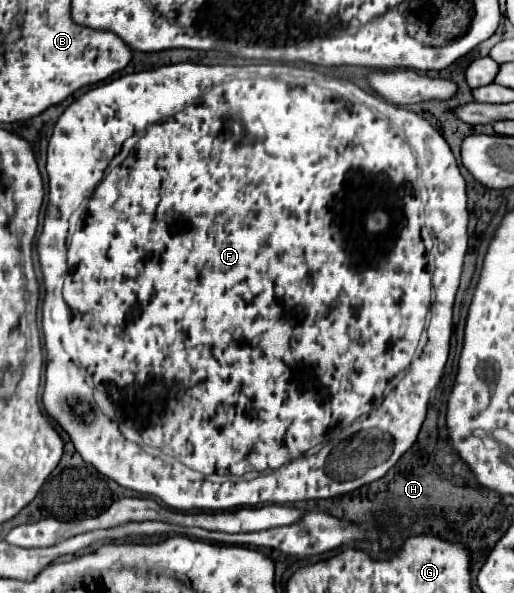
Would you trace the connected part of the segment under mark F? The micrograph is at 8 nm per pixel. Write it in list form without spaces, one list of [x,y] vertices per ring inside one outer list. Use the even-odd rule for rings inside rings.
[[[234,55],[224,61],[226,63],[216,65],[187,61],[162,65],[150,71],[130,73],[100,87],[94,87],[86,91],[80,99],[76,99],[60,115],[48,143],[46,169],[50,179],[50,193],[44,229],[38,237],[38,255],[44,269],[46,285],[46,299],[42,309],[42,331],[46,335],[48,349],[46,383],[42,395],[46,411],[54,415],[64,431],[72,437],[74,447],[82,455],[82,459],[92,463],[102,475],[114,479],[122,487],[146,493],[158,502],[162,501],[165,506],[180,511],[226,511],[260,503],[282,505],[308,499],[328,499],[340,493],[350,493],[384,477],[388,469],[394,467],[398,459],[414,445],[426,417],[430,393],[442,377],[452,335],[454,295],[460,283],[464,253],[468,249],[466,181],[456,165],[448,143],[426,119],[386,102],[374,92],[366,81],[366,75],[374,69],[360,65],[314,65],[306,61],[246,59]],[[105,171],[106,174],[109,171],[110,173],[102,181]],[[87,199],[82,225],[74,231],[70,247],[66,251],[68,219]],[[426,227],[430,231],[434,247],[424,233]],[[56,281],[88,281],[88,285],[56,285]],[[58,293],[62,293],[64,309],[68,309],[72,317],[48,317],[48,313],[52,313],[54,295],[58,297]],[[90,377],[96,389],[102,391],[118,407],[118,417],[114,417],[116,421],[106,417],[96,407],[94,389],[88,383]],[[376,393],[384,393],[384,399],[378,401]],[[82,407],[90,407],[90,417],[94,417],[94,421],[82,419]],[[118,421],[128,421],[130,427],[136,429],[136,433],[142,437],[142,443],[158,449],[158,453],[148,453],[144,447],[140,447],[140,443],[126,441],[118,427]],[[248,471],[258,471],[262,475],[248,481],[210,481],[210,475],[240,477]]]

